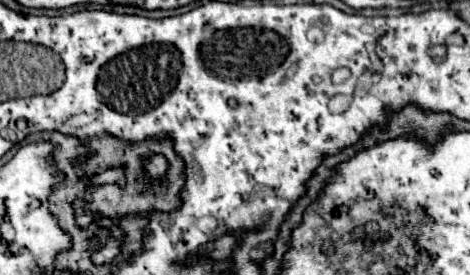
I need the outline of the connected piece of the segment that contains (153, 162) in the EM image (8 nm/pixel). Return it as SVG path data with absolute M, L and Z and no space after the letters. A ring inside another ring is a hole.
M153 156L147 164L147 172L153 176L153 178L161 178L167 170L167 160L163 156Z

